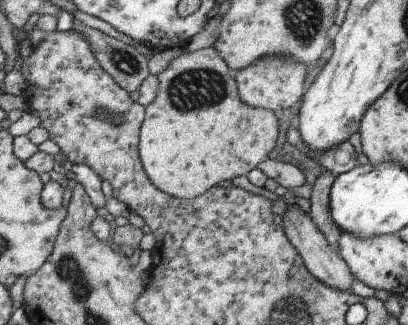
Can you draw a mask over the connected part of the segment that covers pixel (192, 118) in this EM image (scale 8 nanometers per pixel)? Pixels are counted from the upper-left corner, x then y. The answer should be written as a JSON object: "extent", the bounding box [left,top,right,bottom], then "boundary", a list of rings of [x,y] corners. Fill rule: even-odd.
{"extent":[139,46,279,200],"boundary":[[[211,46],[181,55],[174,59],[164,72],[157,75],[160,81],[158,95],[153,103],[145,107],[145,118],[139,133],[140,161],[146,175],[150,178],[150,181],[154,184],[156,189],[174,196],[175,198],[184,198],[188,200],[206,193],[214,186],[220,186],[220,183],[224,183],[226,179],[234,179],[234,177],[240,177],[240,175],[246,176],[246,173],[252,171],[252,169],[256,169],[260,163],[268,159],[268,155],[270,155],[270,151],[274,149],[277,141],[276,139],[278,139],[279,119],[276,118],[272,110],[255,108],[242,101],[235,80],[235,74],[237,72],[238,71],[233,70],[226,61],[222,59],[222,56],[219,56],[219,51],[214,46]]]}

